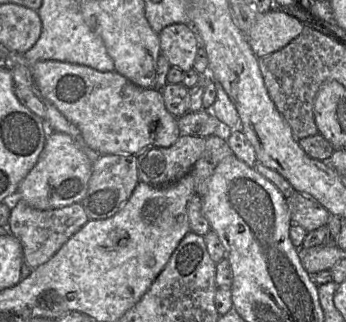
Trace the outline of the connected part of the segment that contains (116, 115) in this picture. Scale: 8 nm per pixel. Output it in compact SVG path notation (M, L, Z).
M44 60L38 61L34 64L27 64L29 66L31 75L34 79L34 85L37 93L40 95L42 100L47 100L51 102L72 124L74 124L80 131L84 142L86 145L99 153L100 155L105 154L132 154L138 155L144 149L149 147L163 147L168 148L172 146L180 137L180 132L177 125L177 118L171 115L164 104L163 96L161 90L157 90L156 88L141 88L127 78L122 76L116 71L112 72L100 72L88 66L79 65L79 64L72 64L69 62L62 62L57 60Z

